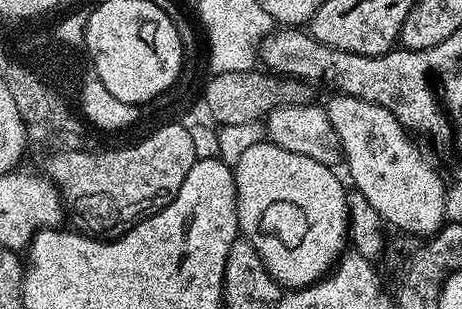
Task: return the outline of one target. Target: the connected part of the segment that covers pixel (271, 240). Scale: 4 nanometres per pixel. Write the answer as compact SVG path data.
M268 140L241 150L233 175L237 185L237 224L240 233L259 252L265 270L280 286L302 290L320 282L346 253L345 242L347 246L351 234L349 198L345 195L346 183L337 179L337 172L334 167L319 164L319 160L311 160L311 156L287 152L287 148L279 148Z

